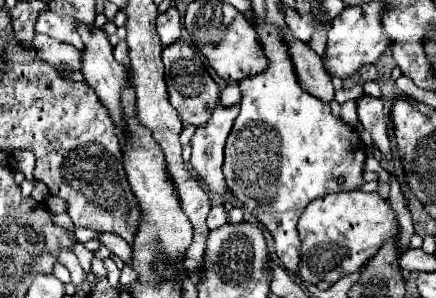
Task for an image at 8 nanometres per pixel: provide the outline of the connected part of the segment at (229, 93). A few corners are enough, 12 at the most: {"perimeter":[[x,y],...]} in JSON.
{"perimeter":[[228,84],[220,92],[222,106],[240,102],[240,90],[236,84]]}

